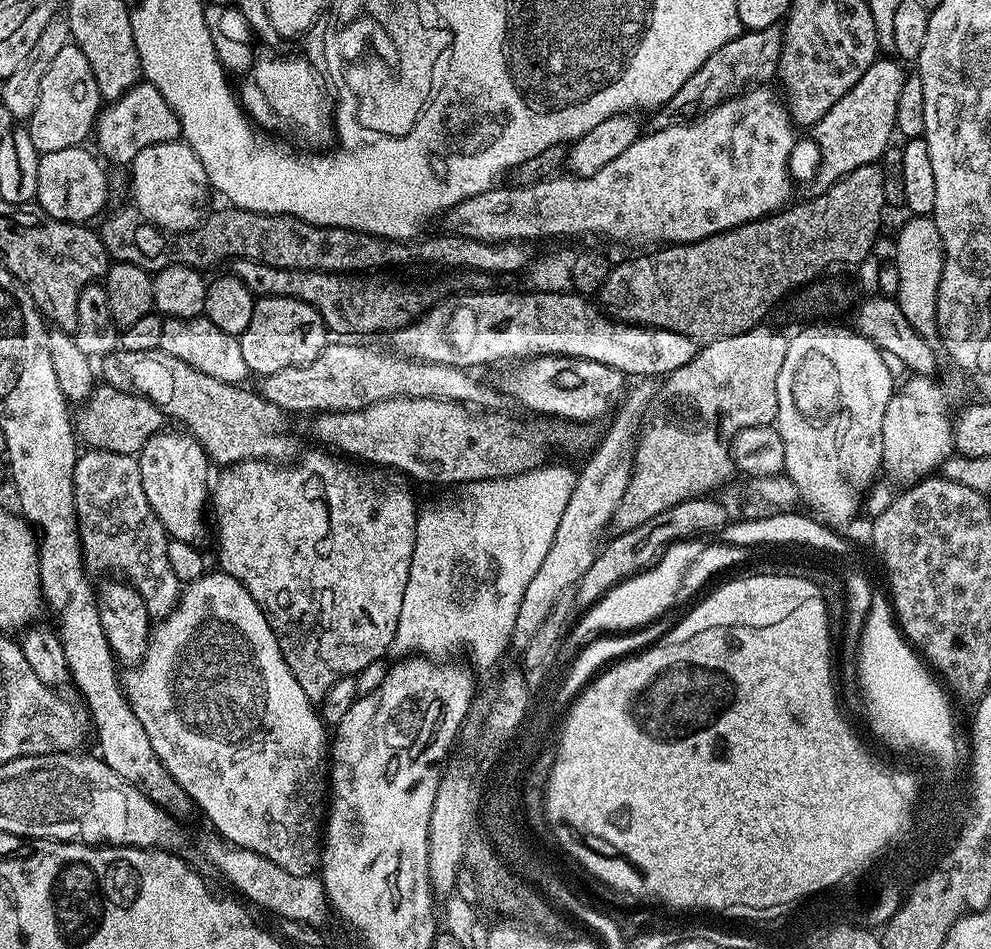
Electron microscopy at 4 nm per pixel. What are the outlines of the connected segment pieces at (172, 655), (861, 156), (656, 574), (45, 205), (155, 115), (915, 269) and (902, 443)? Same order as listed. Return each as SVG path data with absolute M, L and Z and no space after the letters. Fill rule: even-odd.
M223 570L205 571L193 584L187 585L181 591L180 599L176 601L175 608L170 615L163 617L160 624L151 629L148 648L140 663L129 667L122 676L122 687L127 696L134 714L138 714L138 722L150 734L150 746L158 754L162 766L186 790L197 809L204 811L204 816L217 828L217 833L223 836L230 844L237 848L254 850L254 854L262 854L270 858L270 862L278 862L282 870L290 870L290 874L313 875L320 866L320 853L322 851L322 829L326 824L326 793L330 788L330 736L324 733L318 720L318 712L313 700L298 686L298 678L286 666L286 658L282 658L282 650L278 646L278 638L266 618L266 614L254 602L254 598L230 575Z
M877 58L870 70L866 70L866 74L854 82L852 89L842 94L842 98L830 106L830 110L817 124L811 125L810 132L820 151L820 169L812 184L813 193L822 193L846 174L858 170L858 166L874 164L881 159L879 156L887 150L896 132L898 94L902 94L906 75L903 67L905 65L899 59Z
M695 539L681 540L671 544L651 568L645 568L644 571L637 572L635 576L628 577L616 588L611 588L602 599L597 600L581 615L584 617L577 624L575 621L569 627L562 641L563 651L576 654L601 634L627 633L629 630L643 628L659 619L672 608L672 603L677 603L679 584L700 549L701 545Z
M77 146L41 155L35 203L39 211L50 218L83 224L92 222L92 219L95 221L105 211L104 203L108 200L108 176L103 168L105 165L95 155L92 157L86 149L87 147Z
M147 82L136 83L133 88L126 90L126 94L111 101L110 106L105 107L96 117L94 141L100 147L99 155L105 161L113 160L123 166L130 165L135 155L146 146L180 139L180 119L176 117L166 98L162 98L156 87Z
M909 215L908 221L900 228L896 236L897 290L894 295L896 304L906 314L906 322L914 326L914 330L923 340L932 342L937 339L936 299L938 286L942 278L944 265L944 247L938 234L938 226L931 216Z
M915 374L907 378L909 380L901 388L899 385L898 390L893 391L890 402L886 406L886 414L882 414L882 468L885 473L893 472L894 475L905 476L908 482L912 482L917 478L927 477L939 469L949 456L953 455L953 417L950 412L948 416L948 396L936 378Z

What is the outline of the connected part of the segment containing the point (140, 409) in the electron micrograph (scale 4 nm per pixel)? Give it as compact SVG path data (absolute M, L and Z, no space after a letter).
M100 382L93 387L88 399L79 405L80 413L74 416L74 431L81 445L97 452L113 452L114 454L126 454L136 456L144 449L146 442L154 438L166 424L166 417L157 404L152 404L145 396L135 396L129 392L118 390L114 386Z

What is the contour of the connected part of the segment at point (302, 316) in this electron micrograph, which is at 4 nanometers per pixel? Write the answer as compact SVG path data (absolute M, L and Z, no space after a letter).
M262 296L256 300L250 326L241 334L242 359L249 373L263 378L286 370L286 366L302 366L314 362L330 343L330 333L322 314L314 306L289 296Z

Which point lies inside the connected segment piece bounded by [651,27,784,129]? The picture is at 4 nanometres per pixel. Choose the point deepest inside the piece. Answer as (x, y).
(750, 59)

